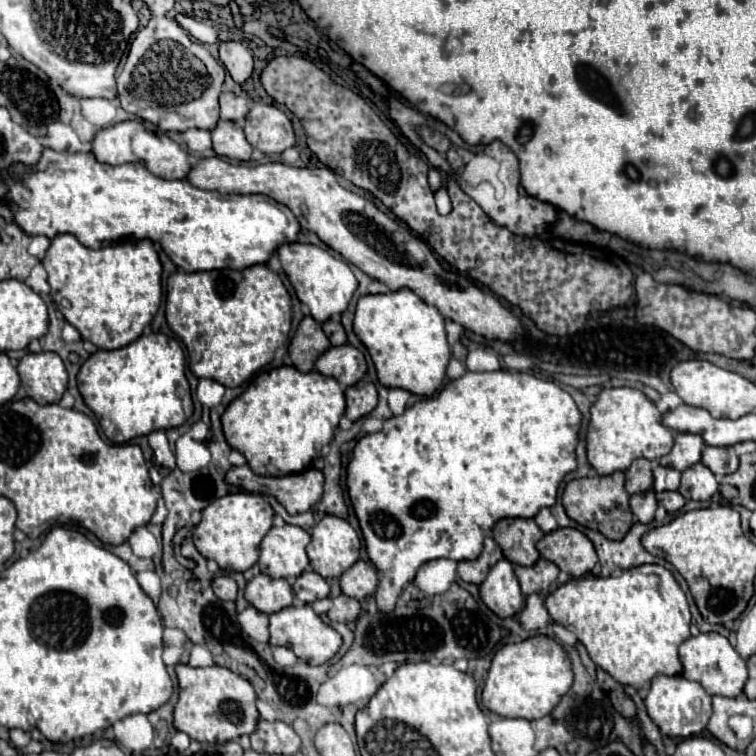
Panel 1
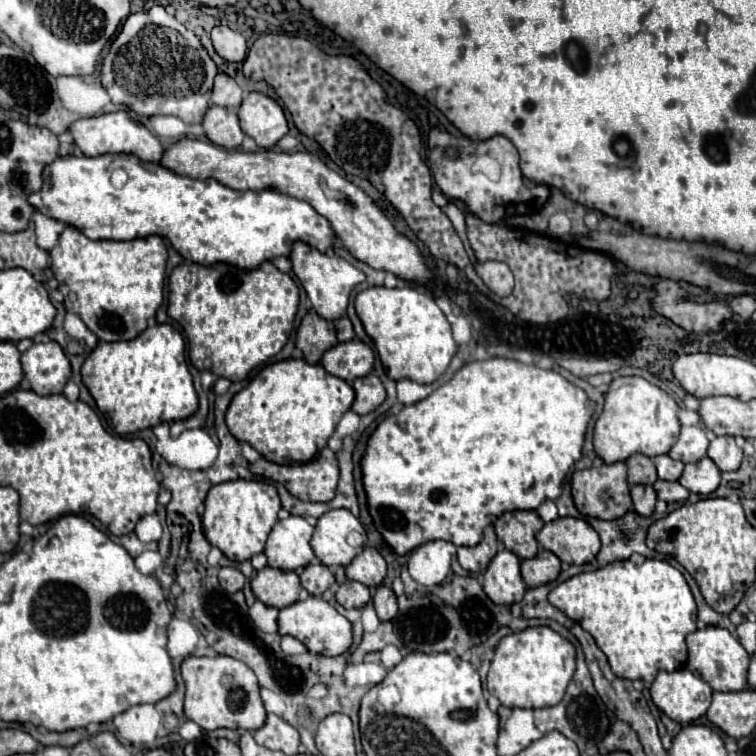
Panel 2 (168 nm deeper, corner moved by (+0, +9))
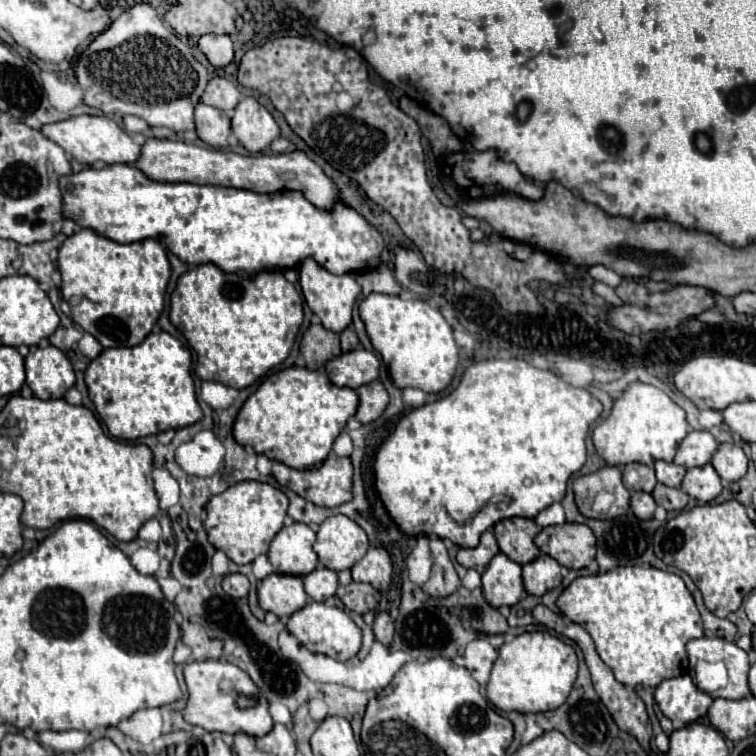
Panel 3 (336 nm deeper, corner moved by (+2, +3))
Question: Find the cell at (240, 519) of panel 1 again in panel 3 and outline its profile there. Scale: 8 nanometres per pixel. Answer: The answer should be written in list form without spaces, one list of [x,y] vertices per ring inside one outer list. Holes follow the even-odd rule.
[[[246,480],[230,486],[222,494],[210,498],[206,512],[208,518],[204,522],[208,540],[222,550],[236,564],[250,564],[260,554],[266,554],[272,538],[284,526],[288,510],[288,496],[266,482]]]

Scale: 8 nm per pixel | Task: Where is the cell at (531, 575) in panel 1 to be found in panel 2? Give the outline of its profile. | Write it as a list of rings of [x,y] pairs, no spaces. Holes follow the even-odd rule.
[[[540,548],[538,554],[530,560],[520,562],[520,572],[528,588],[536,588],[548,582],[554,582],[560,574],[560,560],[550,550]]]

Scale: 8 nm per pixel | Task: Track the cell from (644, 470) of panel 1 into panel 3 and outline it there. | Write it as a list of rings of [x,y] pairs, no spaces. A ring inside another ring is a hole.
[[[626,464],[624,472],[624,486],[628,490],[642,490],[642,492],[650,492],[656,486],[656,476],[654,470],[646,464]]]

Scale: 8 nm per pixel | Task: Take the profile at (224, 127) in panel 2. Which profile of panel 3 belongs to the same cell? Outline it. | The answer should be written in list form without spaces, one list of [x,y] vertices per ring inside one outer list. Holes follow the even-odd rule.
[[[202,102],[196,104],[194,110],[196,120],[196,134],[202,142],[214,148],[226,148],[230,136],[230,118],[222,110],[214,106],[204,106]]]

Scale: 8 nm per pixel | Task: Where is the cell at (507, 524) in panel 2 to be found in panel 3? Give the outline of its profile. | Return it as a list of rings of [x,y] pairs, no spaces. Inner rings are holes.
[[[508,518],[494,526],[500,550],[518,564],[528,564],[540,554],[538,546],[534,544],[534,536],[538,532],[540,528],[528,518]]]

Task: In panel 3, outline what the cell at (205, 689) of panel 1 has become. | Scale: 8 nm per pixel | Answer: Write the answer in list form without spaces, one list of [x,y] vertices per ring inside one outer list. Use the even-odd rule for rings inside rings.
[[[202,660],[184,666],[184,678],[188,686],[188,704],[184,708],[184,720],[194,726],[202,726],[208,732],[244,732],[250,736],[264,736],[272,730],[274,722],[268,712],[268,700],[252,682],[252,678],[238,666],[226,660]]]

